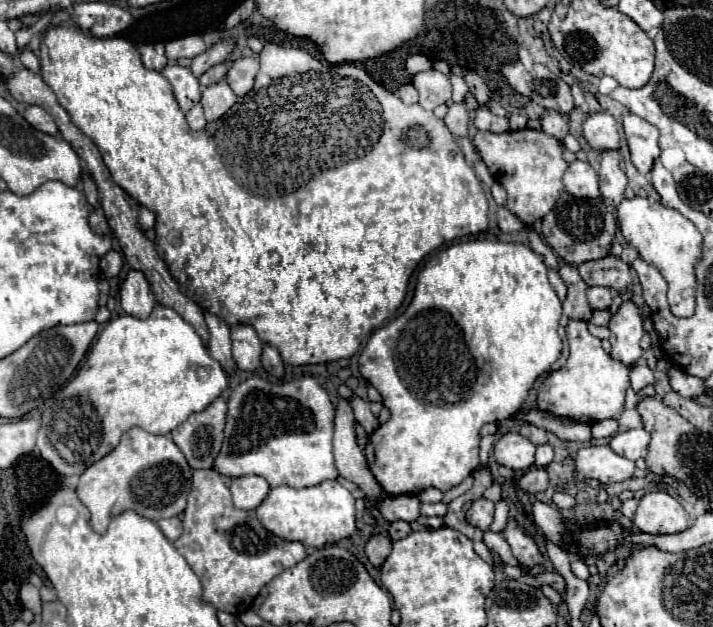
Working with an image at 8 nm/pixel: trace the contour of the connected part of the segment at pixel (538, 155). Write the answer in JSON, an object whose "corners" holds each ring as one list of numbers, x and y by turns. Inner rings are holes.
{"corners":[[522,129,508,133,490,133,478,131,474,135,474,147,480,153,482,161,488,165,494,179,508,193,508,209,518,215,524,225,532,225,534,221,548,215,562,191,562,175,568,167,568,161,562,157,562,143,548,137,544,131]]}

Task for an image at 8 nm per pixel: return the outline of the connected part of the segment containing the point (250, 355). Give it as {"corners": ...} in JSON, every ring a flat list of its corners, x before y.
{"corners":[[250,325,232,327,232,353,242,371,256,373,258,369,262,369,262,341]]}

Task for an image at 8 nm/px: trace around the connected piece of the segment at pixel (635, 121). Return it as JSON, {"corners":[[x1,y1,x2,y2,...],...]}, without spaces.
{"corners":[[624,113,622,125,624,125,624,133,626,133,634,167,640,173,648,173,654,159,658,159,660,155,658,129,634,113]]}

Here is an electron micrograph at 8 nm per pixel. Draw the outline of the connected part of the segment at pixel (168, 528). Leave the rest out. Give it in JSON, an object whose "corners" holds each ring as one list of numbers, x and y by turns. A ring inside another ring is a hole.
{"corners":[[174,517,174,519,162,519,162,521,158,521,158,527,162,529,162,533,166,535,166,539,170,543,174,543,182,535,182,521,178,517]]}

